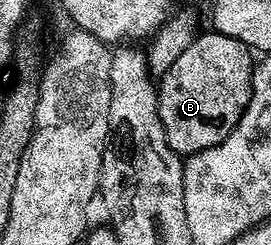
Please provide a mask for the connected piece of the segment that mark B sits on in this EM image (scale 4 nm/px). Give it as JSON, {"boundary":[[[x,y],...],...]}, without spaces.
{"boundary":[[[208,29],[205,35],[204,32],[197,34],[190,49],[186,49],[186,53],[182,53],[182,57],[178,57],[178,61],[174,61],[174,65],[170,65],[170,69],[159,76],[156,104],[166,141],[176,155],[187,157],[202,149],[210,149],[221,143],[234,129],[234,125],[238,125],[252,96],[253,66],[253,52],[241,39],[226,37],[215,29]]]}

